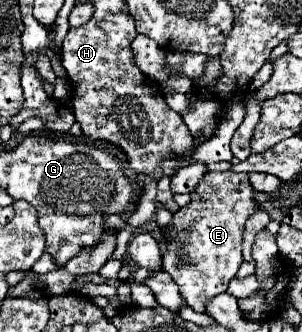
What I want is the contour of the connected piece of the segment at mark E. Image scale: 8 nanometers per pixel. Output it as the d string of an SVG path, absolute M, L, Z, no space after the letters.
M231 169L223 173L207 173L191 193L191 203L173 215L173 223L167 229L173 239L163 255L163 271L171 275L181 297L197 313L205 309L209 299L223 293L229 281L237 275L245 219L259 209L253 195L255 191L249 185L247 173L235 173Z

